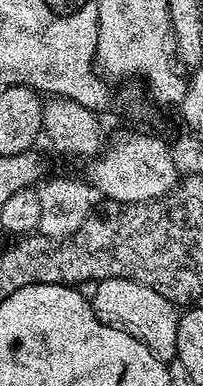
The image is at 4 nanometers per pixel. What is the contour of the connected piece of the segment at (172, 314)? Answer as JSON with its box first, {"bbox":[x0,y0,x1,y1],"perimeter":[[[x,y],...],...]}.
{"bbox":[90,278,181,362],"perimeter":[[[110,278],[99,281],[91,289],[90,303],[94,314],[106,326],[114,326],[134,339],[144,343],[158,359],[165,362],[176,359],[178,346],[178,322],[181,313],[177,305],[171,304],[158,290],[150,290],[150,286],[142,286],[126,278]]]}

